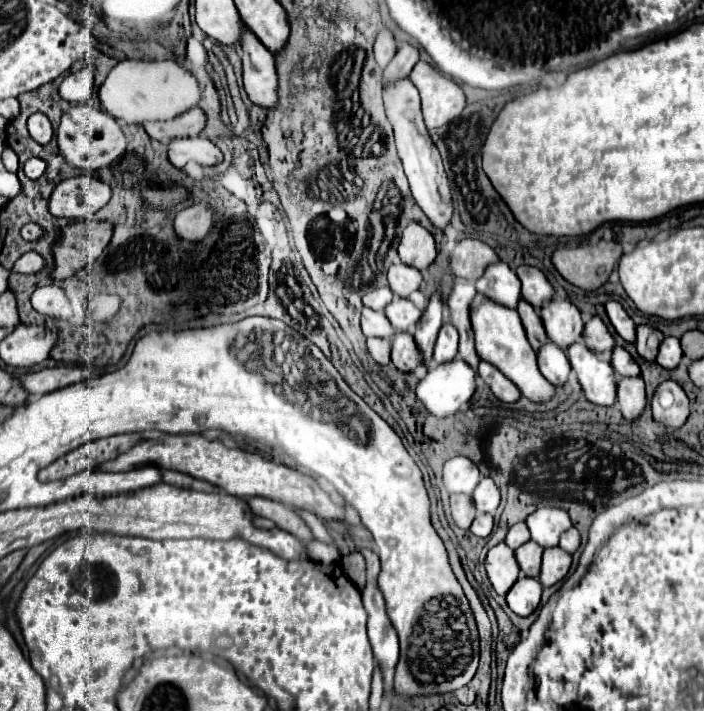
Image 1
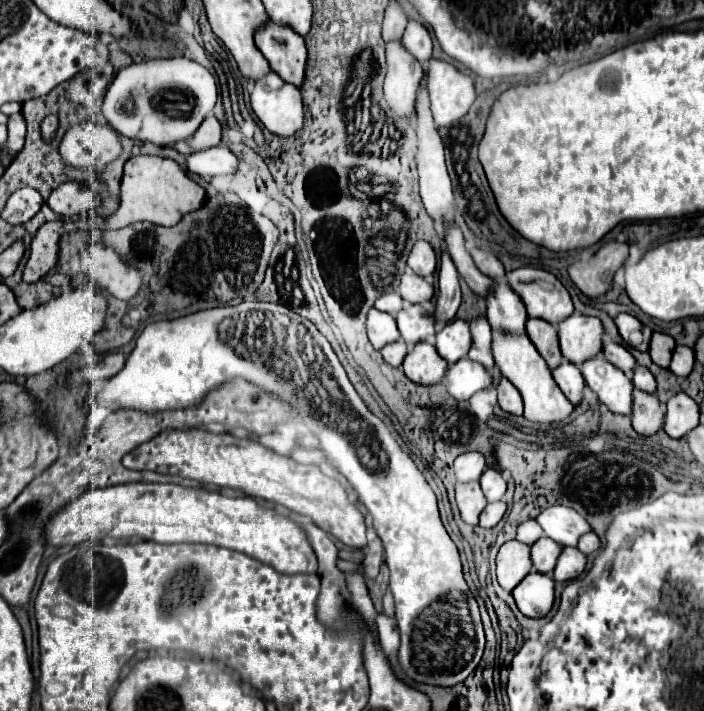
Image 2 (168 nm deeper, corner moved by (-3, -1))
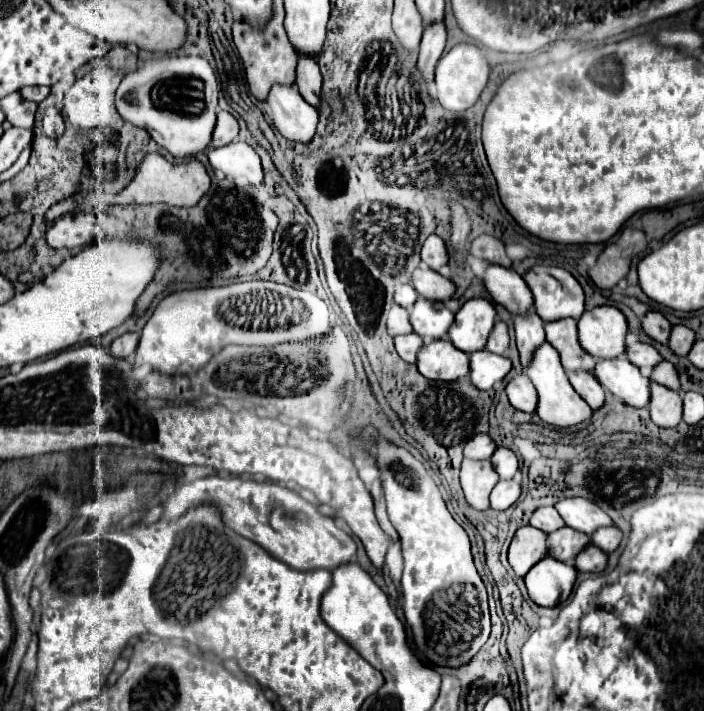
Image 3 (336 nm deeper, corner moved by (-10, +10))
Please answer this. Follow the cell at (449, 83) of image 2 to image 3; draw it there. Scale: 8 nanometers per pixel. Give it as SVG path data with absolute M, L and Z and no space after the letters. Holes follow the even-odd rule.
M470 43L454 45L446 55L440 57L440 61L436 65L436 71L434 71L438 101L448 111L466 111L466 109L470 109L478 101L482 89L486 87L488 73L490 73L490 65L488 65L486 57L482 55L480 47L470 45Z

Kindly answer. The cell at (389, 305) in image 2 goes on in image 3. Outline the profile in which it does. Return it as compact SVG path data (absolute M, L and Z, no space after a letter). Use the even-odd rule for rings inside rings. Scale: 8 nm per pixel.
M400 285L400 287L396 287L394 301L396 301L398 305L410 309L410 307L416 303L416 297L418 297L418 293L416 293L416 289L414 289L412 285Z

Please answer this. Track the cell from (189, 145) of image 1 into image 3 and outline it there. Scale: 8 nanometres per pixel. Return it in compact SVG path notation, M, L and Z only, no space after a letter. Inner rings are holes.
M232 141L226 147L212 149L208 153L208 159L210 159L210 165L216 171L222 171L224 175L240 173L252 185L260 185L262 179L264 179L260 157L258 157L258 153L248 143Z

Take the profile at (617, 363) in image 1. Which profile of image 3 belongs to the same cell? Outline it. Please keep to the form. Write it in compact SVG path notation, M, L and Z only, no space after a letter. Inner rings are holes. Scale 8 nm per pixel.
M662 361L650 375L656 383L668 387L668 389L674 389L674 391L680 391L680 377L676 373L676 367L670 363L670 361Z

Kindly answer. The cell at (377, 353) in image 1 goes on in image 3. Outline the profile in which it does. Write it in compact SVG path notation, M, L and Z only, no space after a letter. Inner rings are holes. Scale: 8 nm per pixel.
M416 333L398 335L398 337L394 337L394 343L396 343L398 355L408 363L416 363L416 353L424 347L424 339Z

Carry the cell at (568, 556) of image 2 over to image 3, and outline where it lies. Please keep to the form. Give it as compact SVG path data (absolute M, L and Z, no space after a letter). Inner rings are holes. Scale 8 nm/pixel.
M594 545L586 547L574 561L574 567L584 573L602 573L606 565L608 565L608 555Z

